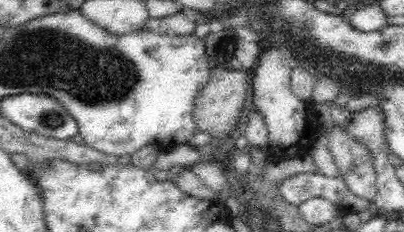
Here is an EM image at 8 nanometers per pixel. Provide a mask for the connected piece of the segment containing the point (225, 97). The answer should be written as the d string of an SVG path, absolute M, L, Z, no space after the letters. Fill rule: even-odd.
M211 67L210 80L203 85L203 89L195 96L192 114L195 124L197 124L197 129L213 134L215 139L219 139L230 131L234 131L239 113L241 113L241 109L245 105L246 87L247 74L245 70Z

